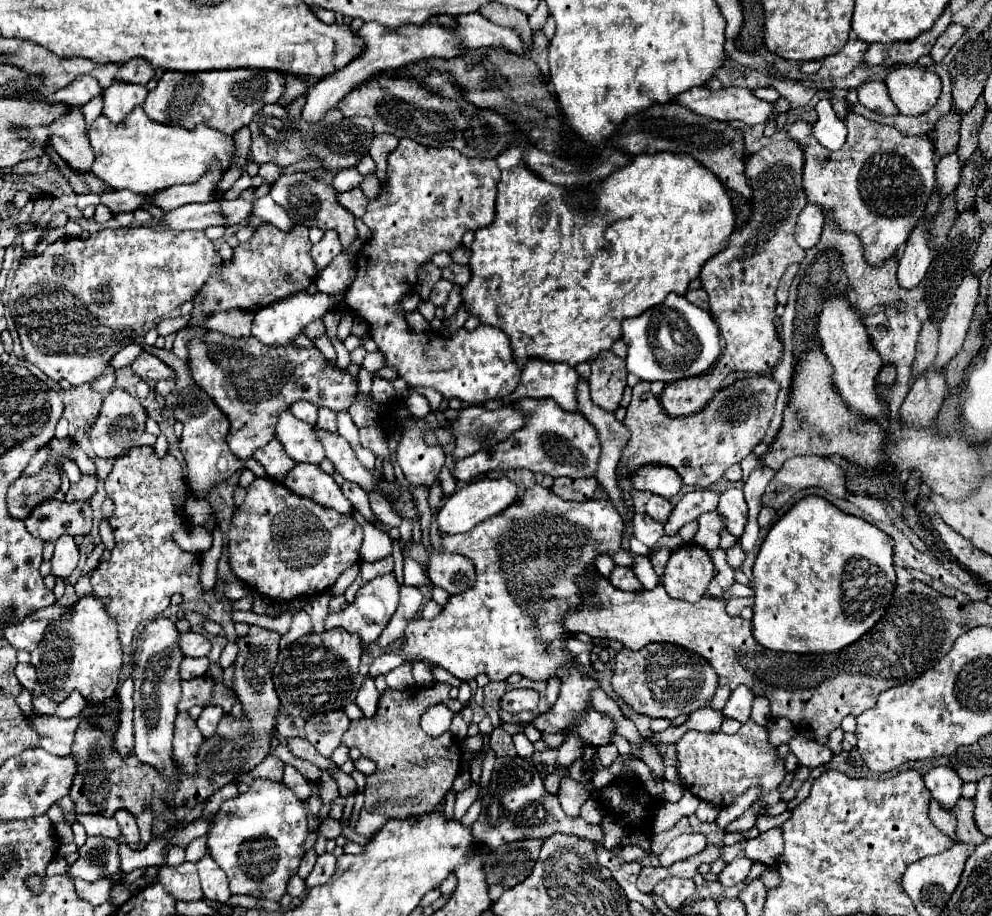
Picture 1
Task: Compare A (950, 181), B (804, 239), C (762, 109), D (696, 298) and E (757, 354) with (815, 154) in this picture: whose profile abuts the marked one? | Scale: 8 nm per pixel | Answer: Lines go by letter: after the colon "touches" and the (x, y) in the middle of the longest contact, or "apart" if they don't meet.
A: touches (934, 174)
B: touches (820, 208)
C: apart
D: apart
E: touches (803, 167)

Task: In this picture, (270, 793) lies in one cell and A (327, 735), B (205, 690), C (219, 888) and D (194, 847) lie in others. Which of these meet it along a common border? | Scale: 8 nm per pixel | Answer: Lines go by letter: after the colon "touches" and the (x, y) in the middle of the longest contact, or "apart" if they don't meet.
A: apart
B: apart
C: touches (222, 870)
D: touches (207, 844)

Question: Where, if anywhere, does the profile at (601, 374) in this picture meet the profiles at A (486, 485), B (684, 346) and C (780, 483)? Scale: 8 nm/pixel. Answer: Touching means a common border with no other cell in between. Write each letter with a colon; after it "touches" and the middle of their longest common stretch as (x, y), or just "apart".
A: apart
B: touches (625, 366)
C: apart

